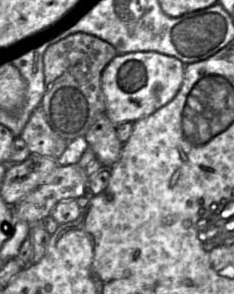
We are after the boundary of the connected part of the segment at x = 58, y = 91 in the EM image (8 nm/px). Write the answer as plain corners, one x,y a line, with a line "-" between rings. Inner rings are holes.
78,32
51,45
43,58
45,93
40,106
51,129
66,141
85,136
98,117
106,114
102,72
118,52
95,35

